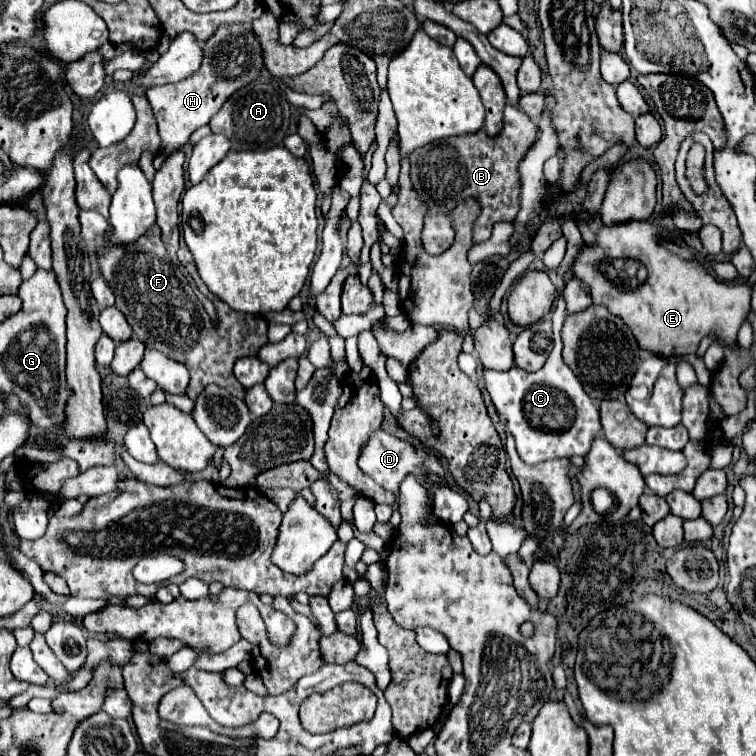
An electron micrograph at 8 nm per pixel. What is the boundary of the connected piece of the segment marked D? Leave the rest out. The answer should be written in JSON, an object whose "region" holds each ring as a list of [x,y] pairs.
{"region":[[[382,429],[374,431],[368,441],[362,445],[362,451],[360,451],[360,457],[358,457],[358,467],[370,475],[378,485],[382,485],[384,489],[388,491],[398,491],[398,485],[402,481],[402,477],[406,477],[406,473],[414,473],[416,477],[422,477],[424,471],[432,471],[432,473],[438,473],[440,477],[444,477],[444,469],[442,465],[438,463],[436,457],[424,453],[422,449],[416,449],[412,443],[408,441],[402,441],[394,435],[388,435],[384,433]]]}

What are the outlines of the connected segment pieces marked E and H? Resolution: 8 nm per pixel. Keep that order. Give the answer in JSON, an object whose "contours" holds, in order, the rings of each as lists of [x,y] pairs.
{"contours":[[[[648,221],[602,227],[596,231],[592,245],[582,243],[570,273],[590,287],[594,305],[604,305],[612,315],[620,317],[632,329],[640,349],[656,357],[694,355],[702,337],[710,331],[716,331],[726,343],[734,343],[750,311],[754,285],[718,283],[702,263],[684,261],[660,247],[658,237],[668,235],[664,227],[654,227]]],[[[250,23],[220,25],[214,31],[214,35],[202,43],[202,53],[202,65],[190,77],[178,83],[146,89],[146,97],[152,105],[158,131],[162,137],[162,153],[170,153],[182,147],[198,127],[206,125],[212,119],[212,115],[222,107],[222,103],[230,95],[258,79],[260,71],[264,69],[262,47]]]]}

